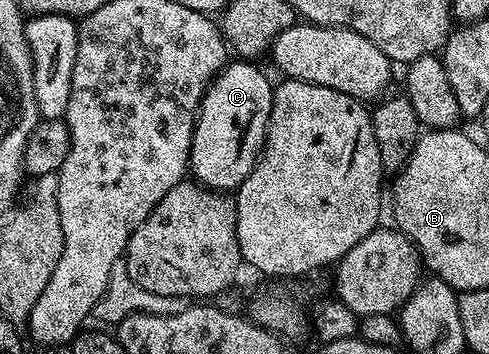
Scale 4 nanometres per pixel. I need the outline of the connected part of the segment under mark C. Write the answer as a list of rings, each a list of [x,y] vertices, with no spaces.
[[[237,59],[226,64],[213,78],[213,84],[201,100],[197,123],[193,127],[193,151],[196,180],[214,191],[233,191],[238,188],[237,170],[244,161],[245,129],[259,116],[271,115],[274,86],[256,69],[256,64]]]

